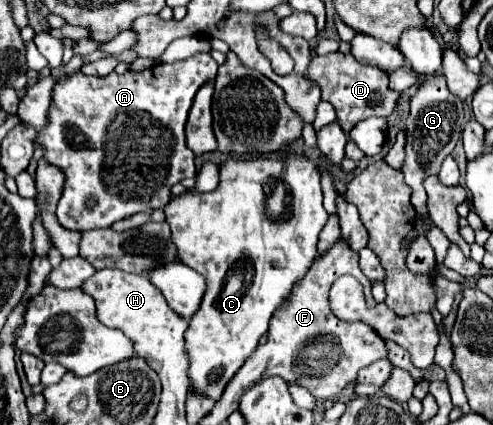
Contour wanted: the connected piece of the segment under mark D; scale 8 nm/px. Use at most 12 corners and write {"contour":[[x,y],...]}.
{"contour":[[351,53],[315,55],[307,75],[343,131],[389,117],[399,91]]}

